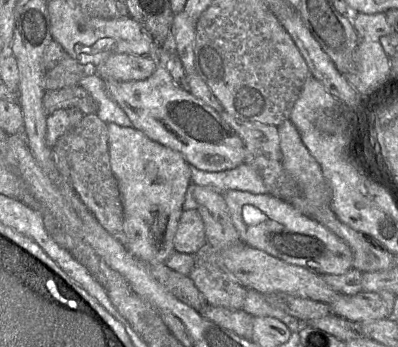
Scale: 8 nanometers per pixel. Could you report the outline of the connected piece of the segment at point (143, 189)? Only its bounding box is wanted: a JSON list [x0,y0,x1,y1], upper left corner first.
[107,123,190,263]

